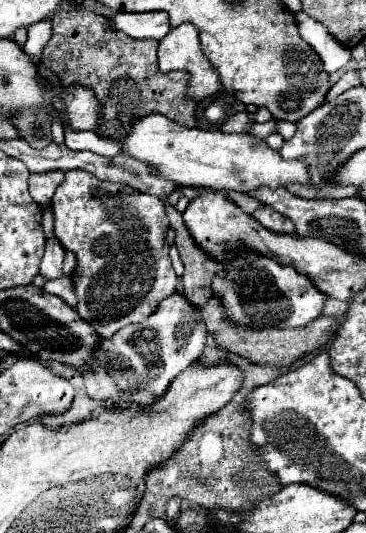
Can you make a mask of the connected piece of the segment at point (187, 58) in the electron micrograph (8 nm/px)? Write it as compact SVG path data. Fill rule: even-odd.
M189 23L171 29L159 41L159 69L161 71L189 71L189 97L201 101L221 89L219 75L215 73L209 59L199 49L197 29Z

